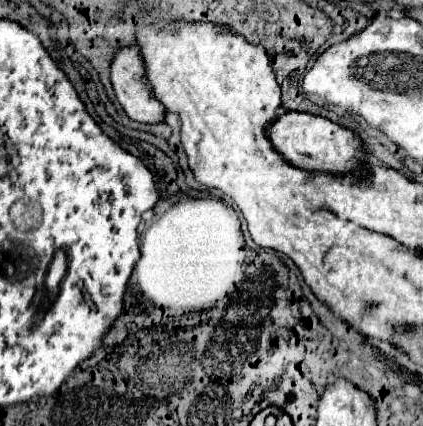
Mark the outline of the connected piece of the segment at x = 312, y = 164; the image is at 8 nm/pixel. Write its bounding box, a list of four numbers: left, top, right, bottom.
[267,112,365,172]

